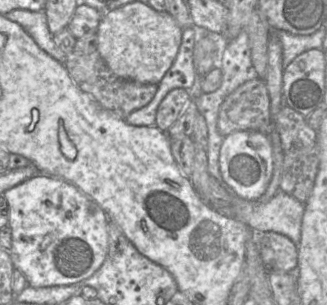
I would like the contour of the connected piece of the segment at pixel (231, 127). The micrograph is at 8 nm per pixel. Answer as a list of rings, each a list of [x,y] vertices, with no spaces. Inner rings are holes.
[[[256,78],[229,94],[220,106],[217,128],[226,137],[236,131],[265,132],[273,128],[265,81]]]

